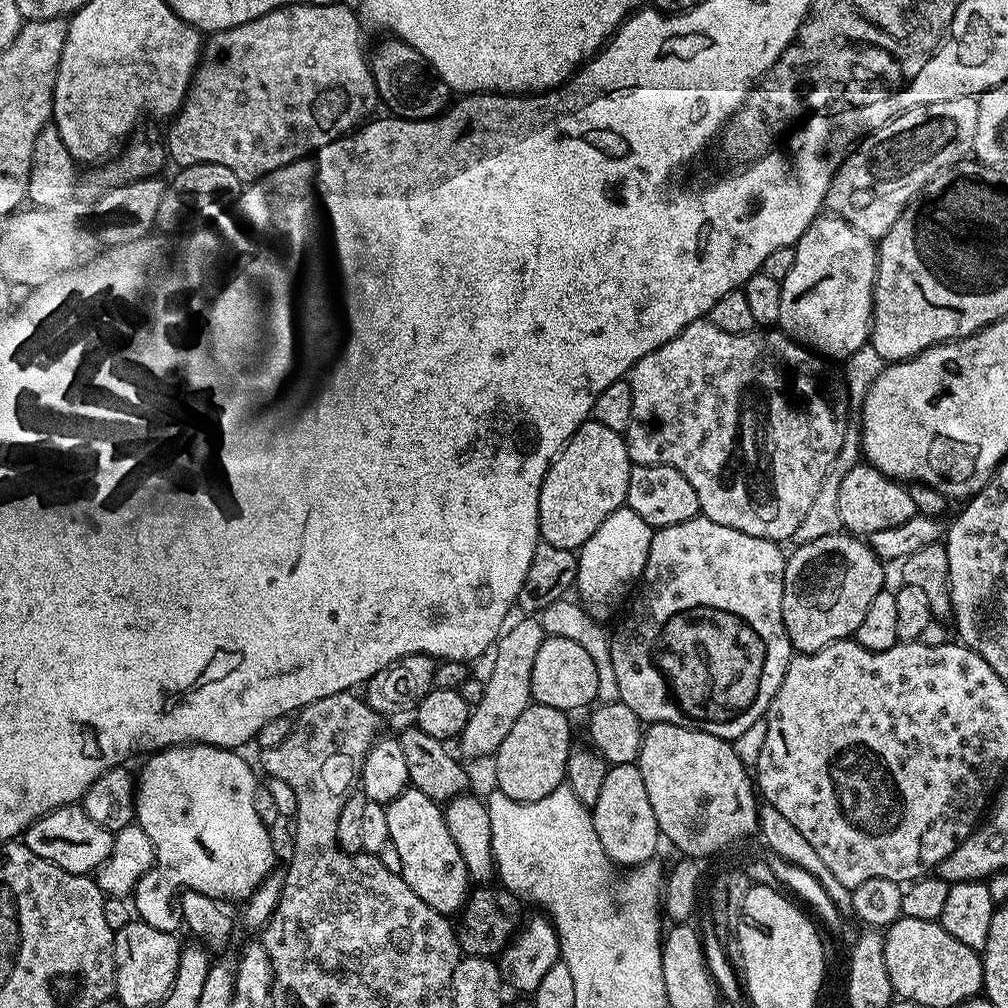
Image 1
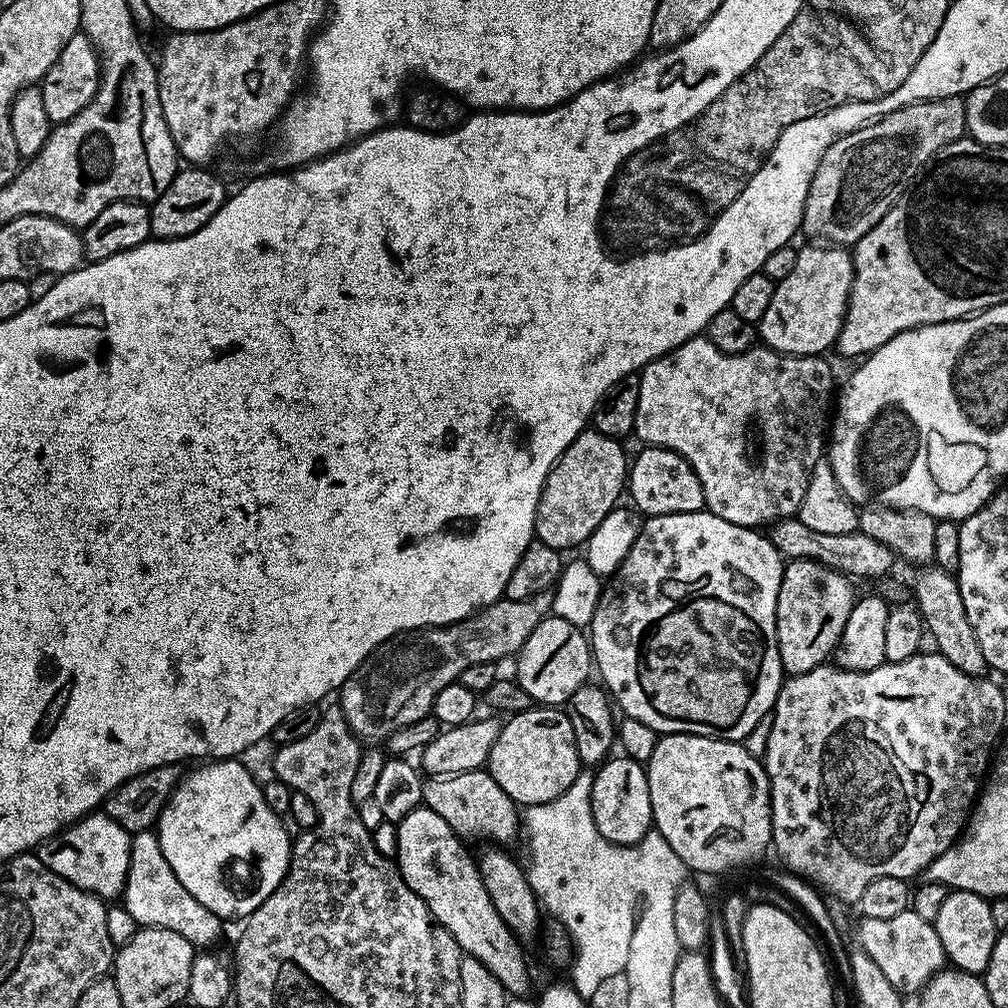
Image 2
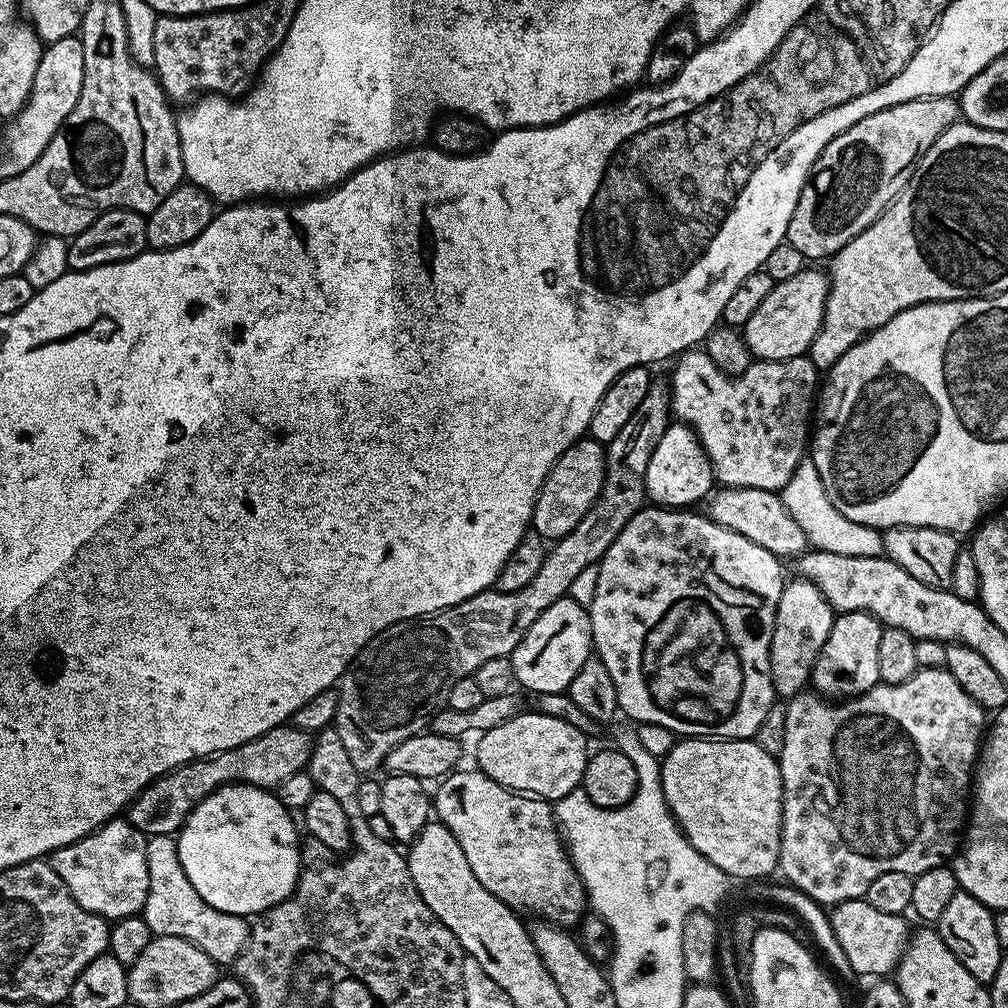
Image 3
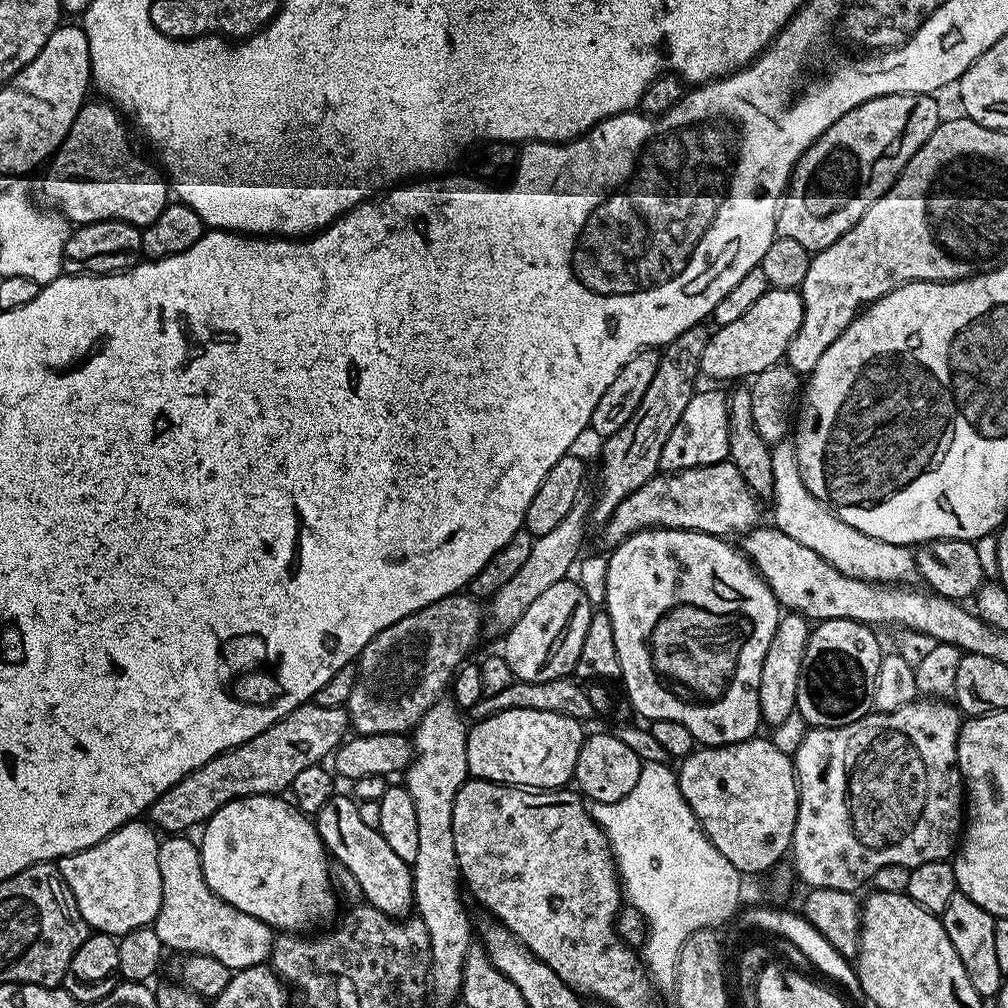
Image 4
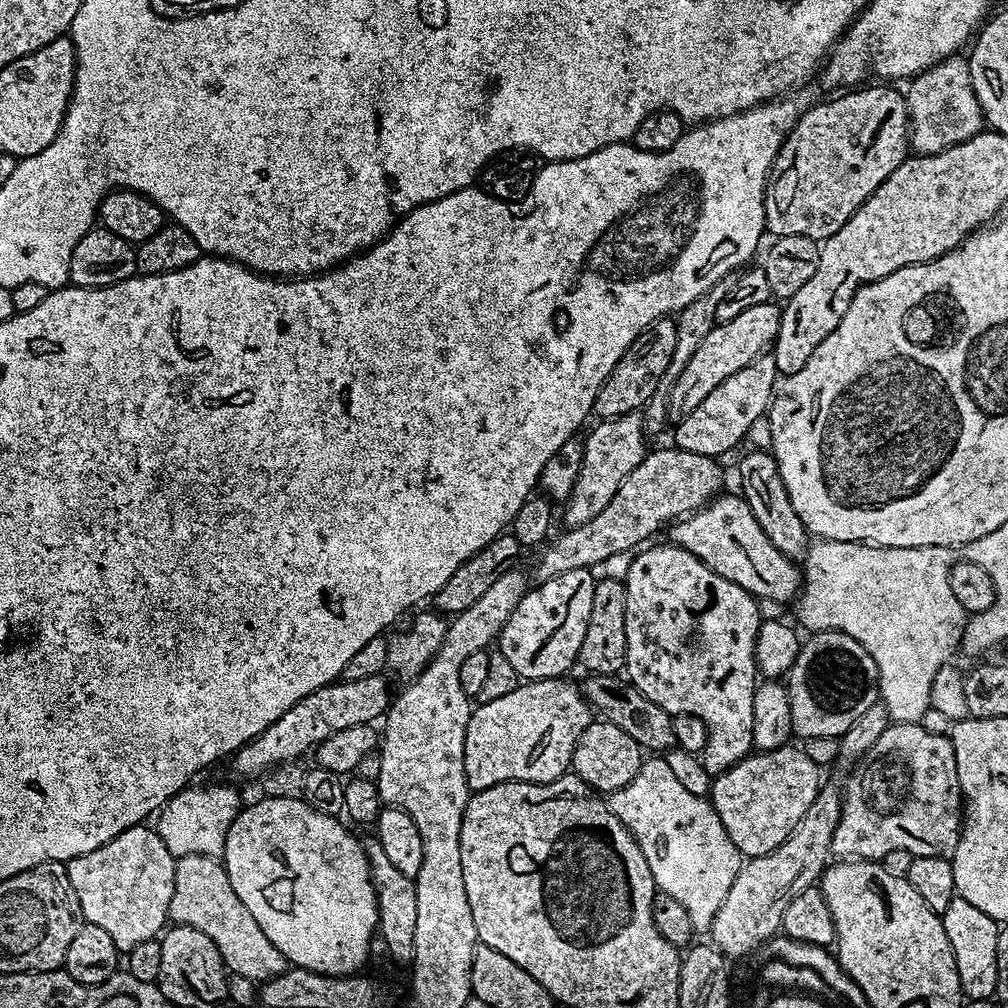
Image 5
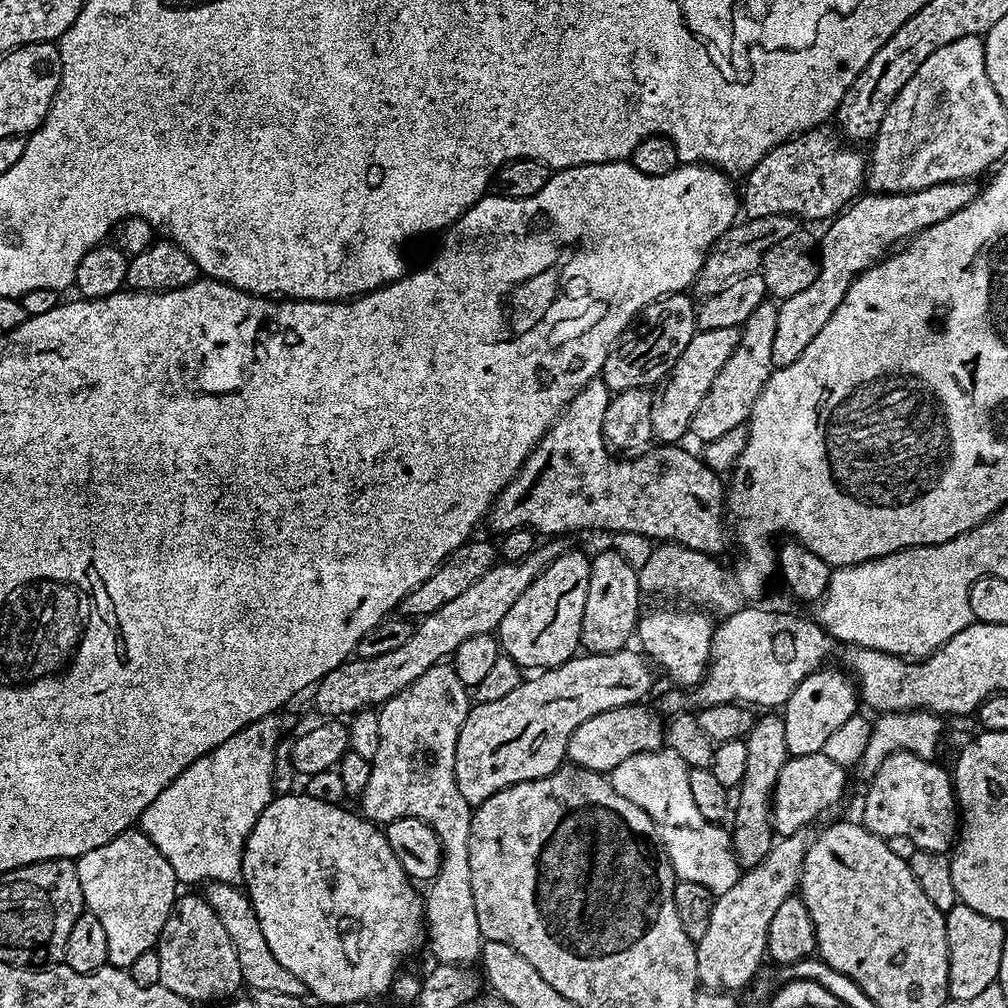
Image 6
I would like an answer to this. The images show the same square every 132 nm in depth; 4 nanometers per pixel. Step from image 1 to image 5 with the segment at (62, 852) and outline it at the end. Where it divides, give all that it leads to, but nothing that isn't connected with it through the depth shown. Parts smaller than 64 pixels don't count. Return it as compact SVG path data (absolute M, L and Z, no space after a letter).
M137 826L127 828L98 850L90 850L90 854L75 856L66 867L84 920L106 930L118 951L127 954L165 931L170 898L174 898L176 862L177 857L166 850L166 842L162 842L155 827Z

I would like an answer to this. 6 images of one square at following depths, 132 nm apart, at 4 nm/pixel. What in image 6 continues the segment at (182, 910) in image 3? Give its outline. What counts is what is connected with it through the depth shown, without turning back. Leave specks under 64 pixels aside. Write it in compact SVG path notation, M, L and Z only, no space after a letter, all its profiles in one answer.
M209 883L203 889L202 895L218 914L218 918L222 918L222 926L226 926L226 934L230 934L236 947L238 966L242 970L244 984L250 986L252 992L274 990L274 994L290 994L298 997L305 995L303 982L294 978L294 974L290 974L290 970L286 970L286 966L282 966L282 962L274 958L274 950L270 950L266 934L262 934L262 926L258 922L258 914L254 914L251 900L237 885Z

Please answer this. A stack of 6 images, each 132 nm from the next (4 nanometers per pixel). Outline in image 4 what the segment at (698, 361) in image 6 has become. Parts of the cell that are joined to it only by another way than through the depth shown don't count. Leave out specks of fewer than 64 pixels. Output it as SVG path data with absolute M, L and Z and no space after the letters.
M769 287L766 294L762 294L762 298L758 298L758 302L754 302L754 306L750 306L750 310L746 310L746 314L742 314L742 318L737 318L735 322L719 325L708 337L706 342L706 350L702 350L702 358L700 362L701 373L712 380L736 380L732 382L740 382L743 376L747 378L755 378L759 372L766 370L770 366L781 363L788 355L788 347L790 346L790 338L794 338L794 334L798 332L798 326L802 324L802 314L804 313L804 299L800 297L799 291L794 288L773 288Z

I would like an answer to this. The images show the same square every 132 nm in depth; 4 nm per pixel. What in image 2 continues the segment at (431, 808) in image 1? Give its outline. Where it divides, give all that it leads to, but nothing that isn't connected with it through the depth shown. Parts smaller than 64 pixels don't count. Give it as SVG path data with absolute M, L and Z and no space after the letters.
M426 806L410 810L406 818L396 824L398 850L394 863L399 868L406 886L426 902L430 914L458 942L461 953L478 958L504 989L513 997L528 992L528 960L524 957L521 941L498 918L486 886L482 886L480 869L474 856L467 852L465 841L457 836L446 818L434 814Z

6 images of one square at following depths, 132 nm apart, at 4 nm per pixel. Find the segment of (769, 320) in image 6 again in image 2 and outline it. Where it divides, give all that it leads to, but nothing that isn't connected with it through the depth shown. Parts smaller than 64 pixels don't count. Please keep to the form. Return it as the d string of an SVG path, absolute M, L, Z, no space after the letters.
M644 446L639 450L641 452L631 461L626 481L627 495L629 497L632 495L631 503L637 513L649 517L662 514L686 514L704 508L702 482L698 482L698 474L694 474L686 458L682 458L674 450L665 448Z

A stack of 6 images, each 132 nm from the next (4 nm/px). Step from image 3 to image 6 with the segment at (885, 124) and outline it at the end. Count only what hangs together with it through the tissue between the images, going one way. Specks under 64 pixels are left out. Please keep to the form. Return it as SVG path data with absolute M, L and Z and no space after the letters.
M820 130L815 134L801 134L799 136L794 136L792 139L785 142L785 144L778 145L777 148L772 148L766 155L758 161L752 168L748 169L746 175L743 177L744 188L742 184L742 212L748 220L753 220L754 218L766 218L767 216L795 216L797 218L803 218L803 216L808 216L816 208L816 216L823 222L831 221L833 218L840 215L849 204L853 203L861 195L862 189L866 184L866 156L860 152L855 152L855 147L849 146L847 143L842 142L841 137L837 135L835 131L824 132L828 130Z

